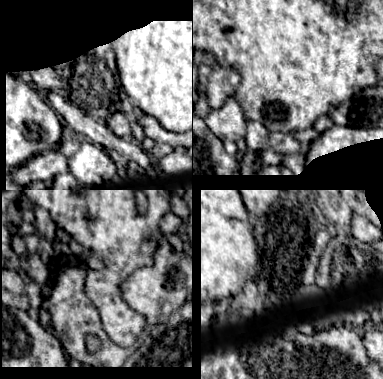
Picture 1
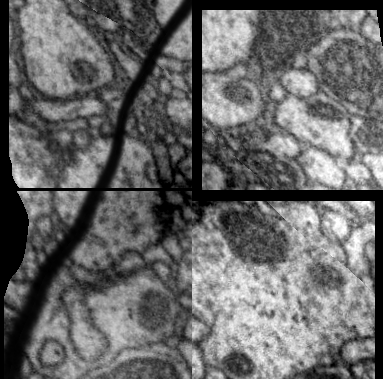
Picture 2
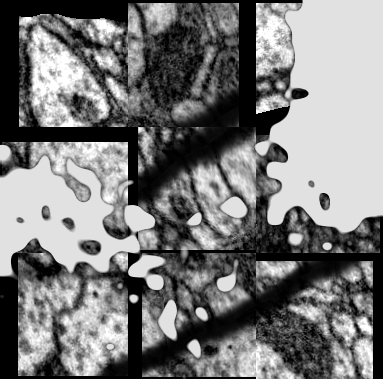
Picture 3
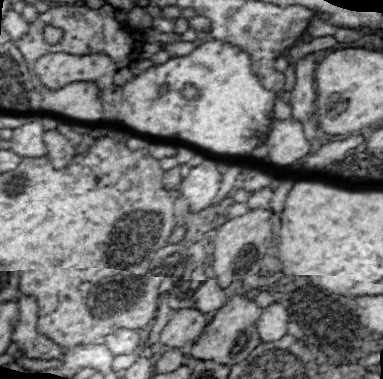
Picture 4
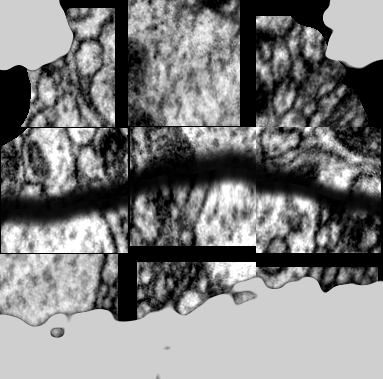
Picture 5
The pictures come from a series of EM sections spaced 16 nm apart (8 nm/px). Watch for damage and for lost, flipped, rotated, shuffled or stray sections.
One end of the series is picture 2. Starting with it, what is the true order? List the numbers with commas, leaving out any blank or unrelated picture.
2, 5, 4, 1, 3

